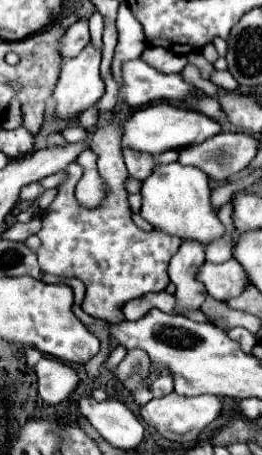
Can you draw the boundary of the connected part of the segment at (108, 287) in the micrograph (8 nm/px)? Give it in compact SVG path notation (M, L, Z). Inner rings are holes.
M109 122L95 130L89 146L97 154L99 176L107 186L111 186L105 200L97 208L79 204L75 198L75 186L83 172L77 164L69 164L65 170L67 180L57 186L59 192L53 200L55 206L49 206L49 210L43 214L43 230L37 234L41 238L41 248L37 250L41 270L53 276L79 278L87 288L81 308L89 316L105 322L123 322L123 306L129 300L165 290L169 284L167 264L181 244L177 236L167 236L157 228L145 232L131 220L127 190L123 186L129 174L123 162L119 134L119 122Z

